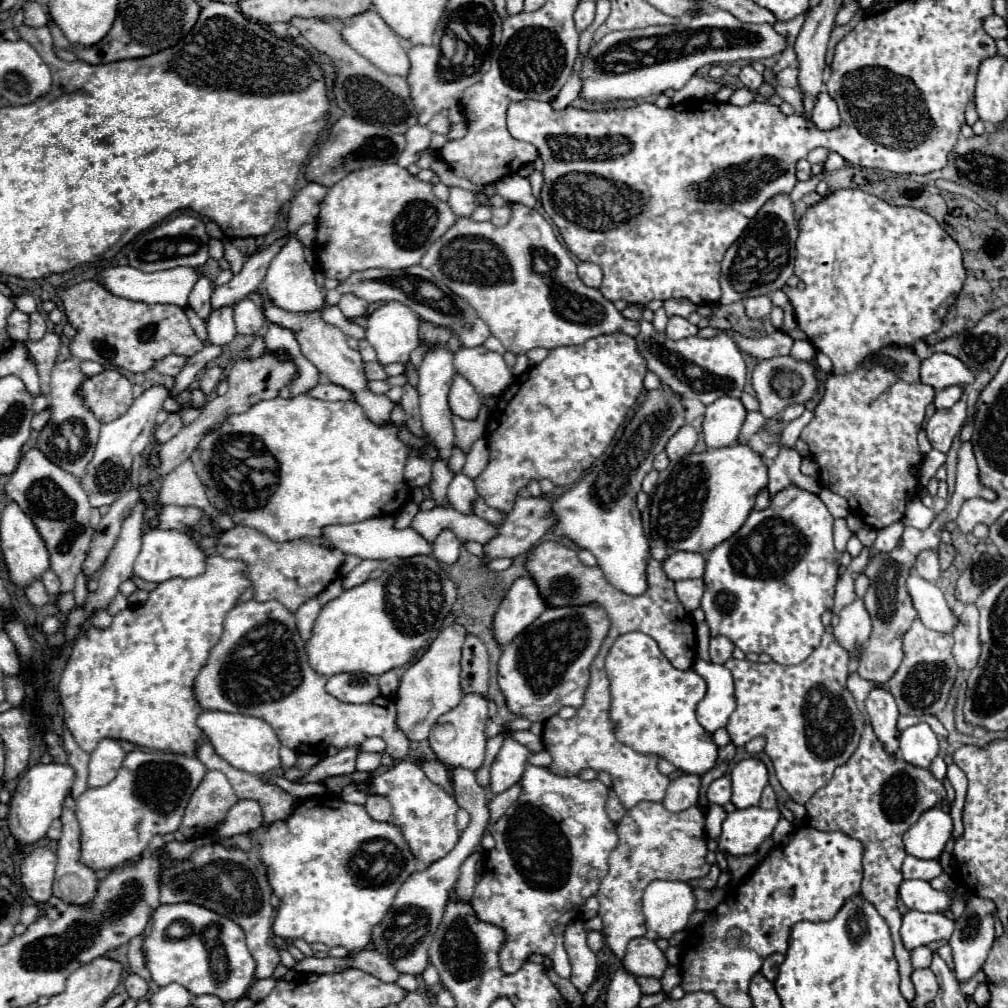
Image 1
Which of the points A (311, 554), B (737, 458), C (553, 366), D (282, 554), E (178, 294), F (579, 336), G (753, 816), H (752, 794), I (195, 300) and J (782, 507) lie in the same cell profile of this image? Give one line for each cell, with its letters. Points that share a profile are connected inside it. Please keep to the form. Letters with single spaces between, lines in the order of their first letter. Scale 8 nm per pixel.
A D
B
C
E
F
G
H
I
J

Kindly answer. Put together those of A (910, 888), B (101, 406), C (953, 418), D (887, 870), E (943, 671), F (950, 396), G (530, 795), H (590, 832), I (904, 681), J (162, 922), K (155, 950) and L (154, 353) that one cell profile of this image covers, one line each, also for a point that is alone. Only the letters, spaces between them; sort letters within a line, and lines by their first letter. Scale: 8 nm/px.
A
B
C
D
E I
F
G H
J K
L

